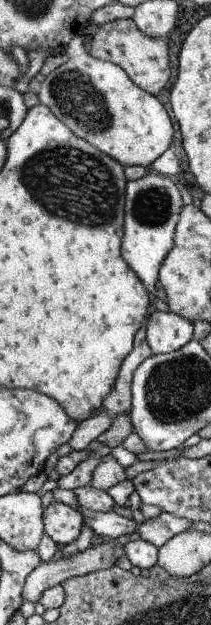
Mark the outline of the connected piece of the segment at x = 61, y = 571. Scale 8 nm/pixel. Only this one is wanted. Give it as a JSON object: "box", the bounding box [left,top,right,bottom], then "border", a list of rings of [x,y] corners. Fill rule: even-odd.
{"box":[20,538,124,602],"border":[[[103,538],[92,542],[84,552],[78,552],[78,554],[74,554],[74,556],[66,556],[66,558],[60,558],[55,562],[40,563],[26,576],[24,586],[22,586],[22,592],[20,592],[20,598],[22,598],[22,602],[38,602],[40,594],[42,594],[44,590],[48,590],[51,586],[61,584],[63,580],[68,578],[84,576],[84,574],[94,572],[94,570],[109,569],[111,566],[114,566],[116,560],[118,560],[120,556],[124,556],[124,554],[124,542],[122,544],[117,542],[116,539]]]}

